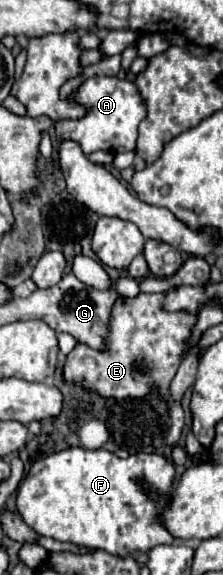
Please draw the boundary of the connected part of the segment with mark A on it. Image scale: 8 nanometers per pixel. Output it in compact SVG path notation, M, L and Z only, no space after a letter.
M94 76L80 84L74 100L76 104L86 108L86 114L78 120L58 120L54 124L58 144L64 140L74 140L80 144L86 156L96 150L108 150L112 154L118 154L136 148L138 124L146 116L146 106L142 96L138 96L138 90L134 88L134 82L120 80L116 76Z

